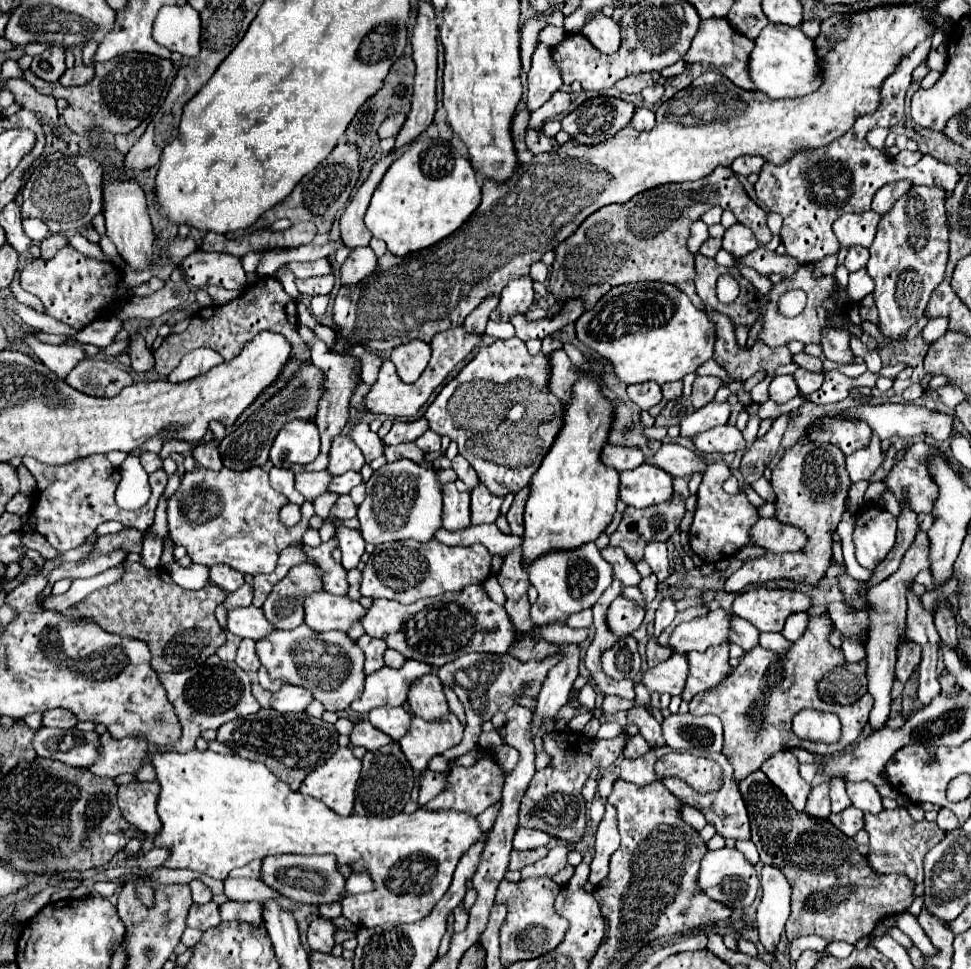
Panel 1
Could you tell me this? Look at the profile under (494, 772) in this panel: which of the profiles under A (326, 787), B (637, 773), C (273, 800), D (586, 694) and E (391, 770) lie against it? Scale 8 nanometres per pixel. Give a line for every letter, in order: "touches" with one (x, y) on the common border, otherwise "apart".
A: apart
B: apart
C: touches (450, 809)
D: apart
E: apart

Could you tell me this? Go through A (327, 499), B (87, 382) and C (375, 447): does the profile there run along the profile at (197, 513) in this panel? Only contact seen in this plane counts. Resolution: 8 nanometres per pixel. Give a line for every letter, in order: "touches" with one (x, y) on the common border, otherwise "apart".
A: touches (314, 507)
B: apart
C: apart

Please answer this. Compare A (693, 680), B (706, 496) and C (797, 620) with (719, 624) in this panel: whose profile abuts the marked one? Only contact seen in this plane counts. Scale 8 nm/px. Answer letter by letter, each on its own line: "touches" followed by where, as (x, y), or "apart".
A: touches (707, 648)
B: apart
C: apart

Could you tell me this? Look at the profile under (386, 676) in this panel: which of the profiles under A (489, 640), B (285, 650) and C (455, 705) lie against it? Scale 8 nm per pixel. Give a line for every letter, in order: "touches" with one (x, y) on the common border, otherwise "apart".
A: touches (420, 662)
B: touches (360, 693)
C: apart

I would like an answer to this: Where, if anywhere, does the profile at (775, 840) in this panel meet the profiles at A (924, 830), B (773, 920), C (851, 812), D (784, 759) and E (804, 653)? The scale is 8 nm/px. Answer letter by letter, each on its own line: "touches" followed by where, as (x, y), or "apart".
A: touches (872, 868)
B: touches (790, 889)
C: touches (838, 829)
D: touches (781, 791)
E: touches (749, 774)

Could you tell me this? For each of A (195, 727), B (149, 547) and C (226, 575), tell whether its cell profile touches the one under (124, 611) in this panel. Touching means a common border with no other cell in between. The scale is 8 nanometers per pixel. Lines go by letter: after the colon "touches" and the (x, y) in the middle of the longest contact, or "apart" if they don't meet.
A: touches (188, 669)
B: touches (148, 568)
C: touches (218, 587)

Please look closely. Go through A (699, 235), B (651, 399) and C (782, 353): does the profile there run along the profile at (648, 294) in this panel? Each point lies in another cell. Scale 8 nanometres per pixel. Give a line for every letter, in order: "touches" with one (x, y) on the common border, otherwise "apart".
A: apart
B: touches (645, 382)
C: touches (714, 331)

